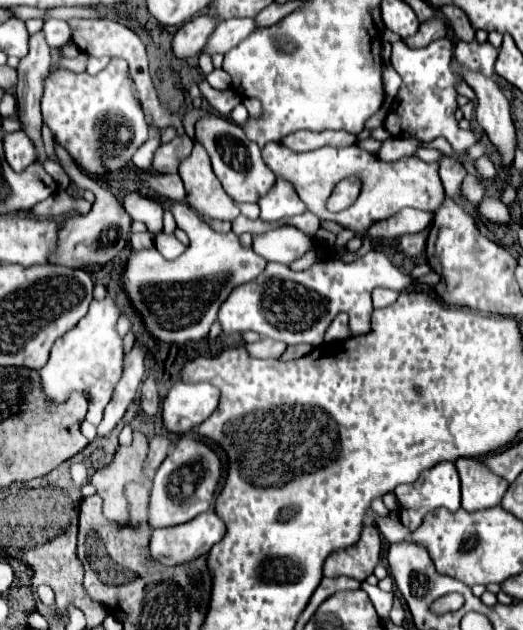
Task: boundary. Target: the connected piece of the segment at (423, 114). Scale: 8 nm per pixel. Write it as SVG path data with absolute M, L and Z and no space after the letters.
M447 37L437 39L435 43L429 43L423 49L411 49L403 41L393 43L391 65L401 75L403 85L387 113L385 129L389 131L389 135L403 139L413 137L421 141L433 141L435 137L445 137L451 143L451 147L459 153L457 161L463 163L467 173L477 175L473 167L473 159L465 157L465 149L475 145L477 137L471 129L459 129L455 119L455 109L457 109L455 85L459 83L459 79L451 71L451 57L453 57L453 45Z

